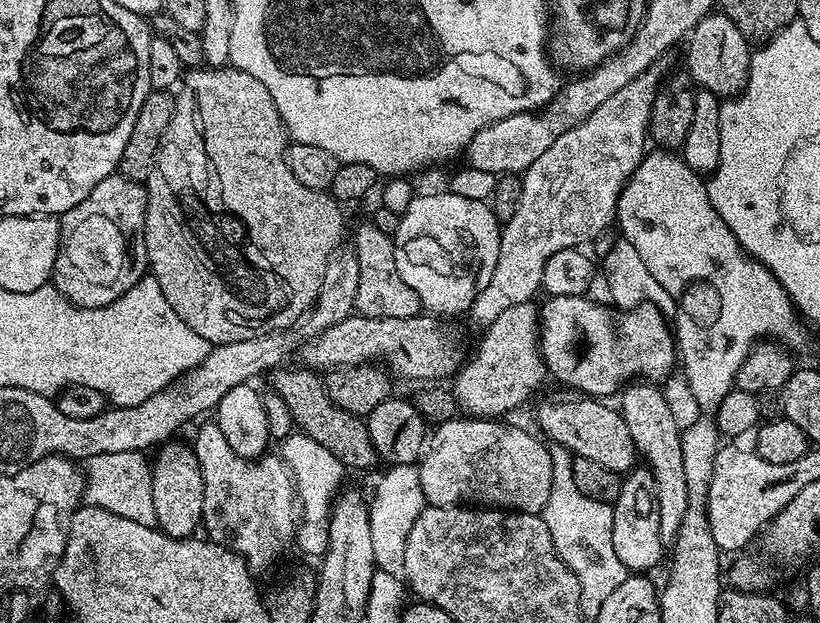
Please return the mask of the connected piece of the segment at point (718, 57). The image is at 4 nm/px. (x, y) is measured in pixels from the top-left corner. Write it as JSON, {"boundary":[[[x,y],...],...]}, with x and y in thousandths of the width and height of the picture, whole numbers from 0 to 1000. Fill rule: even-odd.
{"boundary":[[[882,18],[865,19],[851,42],[838,59],[839,109],[838,120],[844,124],[845,136],[852,138],[860,148],[868,148],[879,157],[901,154],[912,136],[912,114],[917,98],[918,79],[915,66],[907,59],[905,48],[890,35]]]}

